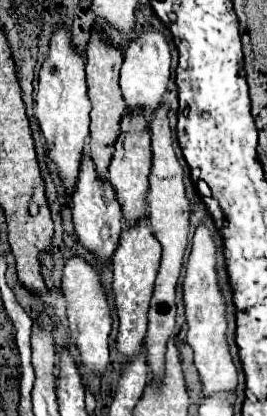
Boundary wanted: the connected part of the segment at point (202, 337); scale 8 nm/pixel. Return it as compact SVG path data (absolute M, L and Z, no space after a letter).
M199 224L193 236L193 250L187 262L183 300L189 324L187 344L195 352L195 366L203 382L205 398L215 390L231 390L231 386L237 386L237 368L233 364L227 344L227 306L217 278L217 246L205 224Z

